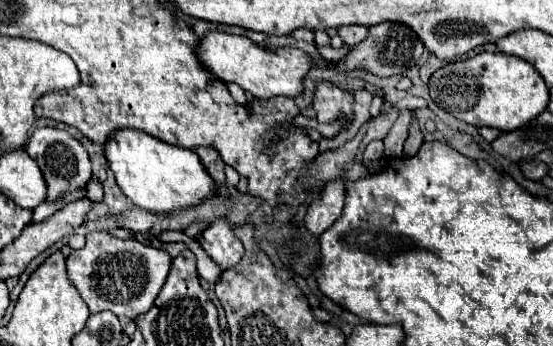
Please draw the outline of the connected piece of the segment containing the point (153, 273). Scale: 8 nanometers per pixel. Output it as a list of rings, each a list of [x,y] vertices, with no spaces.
[[[107,231],[87,233],[87,245],[67,257],[67,277],[91,313],[113,311],[117,317],[135,319],[151,309],[171,267],[171,257],[135,239],[117,239]]]

